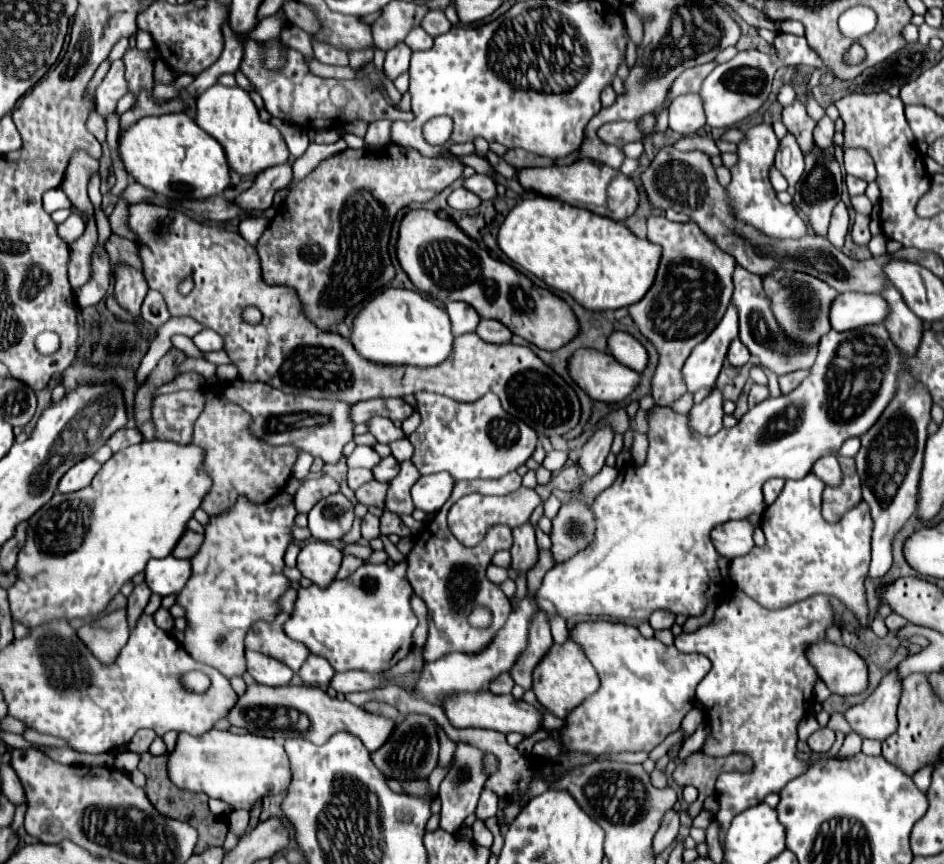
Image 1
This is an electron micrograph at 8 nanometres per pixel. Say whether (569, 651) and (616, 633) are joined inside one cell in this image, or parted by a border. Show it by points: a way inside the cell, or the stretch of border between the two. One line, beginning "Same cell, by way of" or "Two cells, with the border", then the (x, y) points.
Two cells, with the border (565, 719), (590, 696), (595, 695), (601, 686), (601, 680), (598, 672), (596, 672), (596, 667), (588, 660), (582, 646), (574, 639), (571, 639)

